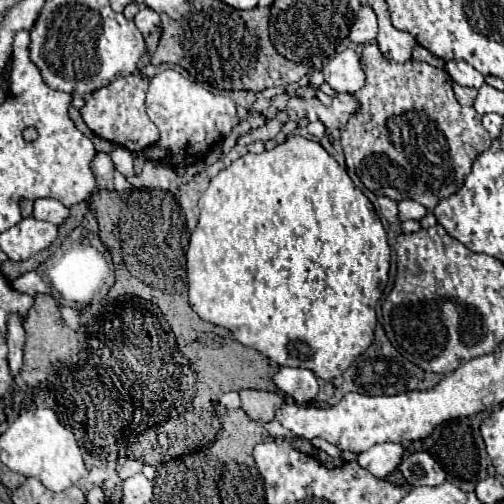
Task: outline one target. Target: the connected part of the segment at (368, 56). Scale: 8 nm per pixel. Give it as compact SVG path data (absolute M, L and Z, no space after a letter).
M376 42L364 46L360 64L362 64L362 70L364 70L364 74L366 74L366 84L364 84L364 88L360 88L360 90L354 94L354 98L356 98L356 102L358 102L358 110L350 116L348 124L346 124L344 130L342 130L342 150L344 150L344 156L346 156L346 166L348 166L348 170L354 172L354 174L360 178L360 182L362 182L370 192L374 192L376 196L388 196L388 198L392 198L394 202L416 200L416 202L420 202L426 210L434 210L434 206L436 206L442 198L452 196L452 194L462 186L466 174L470 172L472 160L474 160L478 154L482 154L484 150L490 148L492 138L490 138L488 130L482 126L480 114L478 114L472 106L462 106L462 104L458 104L458 100L456 100L456 96L454 96L454 90L452 90L452 80L450 80L450 76L448 76L444 70L436 68L436 66L430 66L430 64L426 64L426 62L402 62L402 64L400 64L400 62L390 62L390 60L380 52L380 48L378 48Z

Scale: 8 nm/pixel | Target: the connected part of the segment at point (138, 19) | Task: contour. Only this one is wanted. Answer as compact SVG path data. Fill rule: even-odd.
M142 8L142 10L134 16L134 24L138 26L138 30L140 30L144 36L148 36L148 34L152 34L152 32L160 26L160 16L158 16L154 10L150 10L150 8Z

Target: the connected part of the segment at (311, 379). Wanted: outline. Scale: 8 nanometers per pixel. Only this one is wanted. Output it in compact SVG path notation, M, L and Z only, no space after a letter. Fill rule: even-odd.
M278 368L274 374L274 384L288 396L292 396L298 404L310 402L318 392L318 380L312 370L304 368Z

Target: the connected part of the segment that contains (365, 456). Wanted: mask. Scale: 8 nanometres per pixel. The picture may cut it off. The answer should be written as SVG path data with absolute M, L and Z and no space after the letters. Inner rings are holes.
M394 442L376 444L370 450L358 454L358 464L382 480L396 468L396 464L402 458L402 452L404 452L404 448Z

